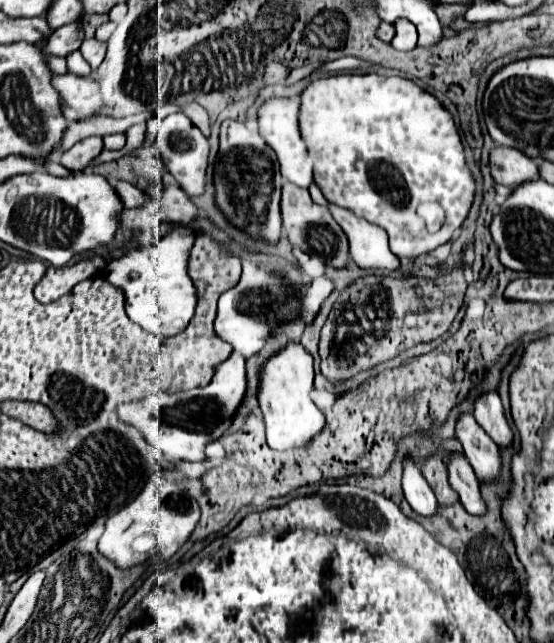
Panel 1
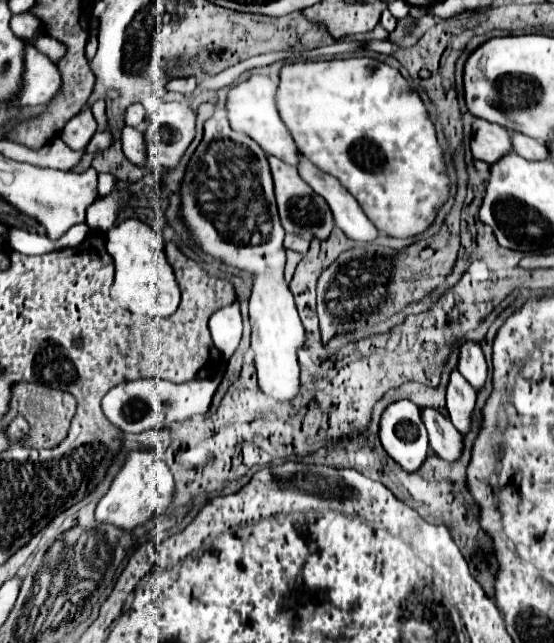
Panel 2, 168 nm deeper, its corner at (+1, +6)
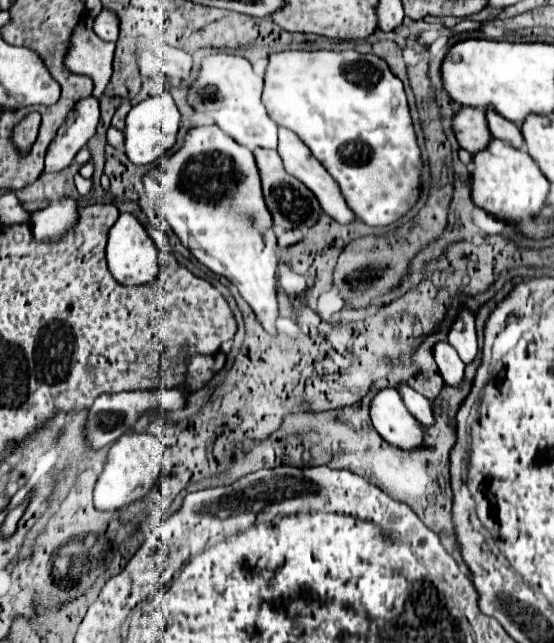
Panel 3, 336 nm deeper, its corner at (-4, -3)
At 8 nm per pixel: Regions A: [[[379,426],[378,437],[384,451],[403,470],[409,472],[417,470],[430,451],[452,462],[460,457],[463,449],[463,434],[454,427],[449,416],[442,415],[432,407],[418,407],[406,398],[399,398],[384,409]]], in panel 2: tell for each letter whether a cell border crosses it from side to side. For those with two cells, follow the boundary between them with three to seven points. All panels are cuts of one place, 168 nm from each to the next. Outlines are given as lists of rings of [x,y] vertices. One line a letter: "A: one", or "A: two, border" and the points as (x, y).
A: two, border (421, 407), (419, 412), (422, 424), (427, 432), (430, 450)

